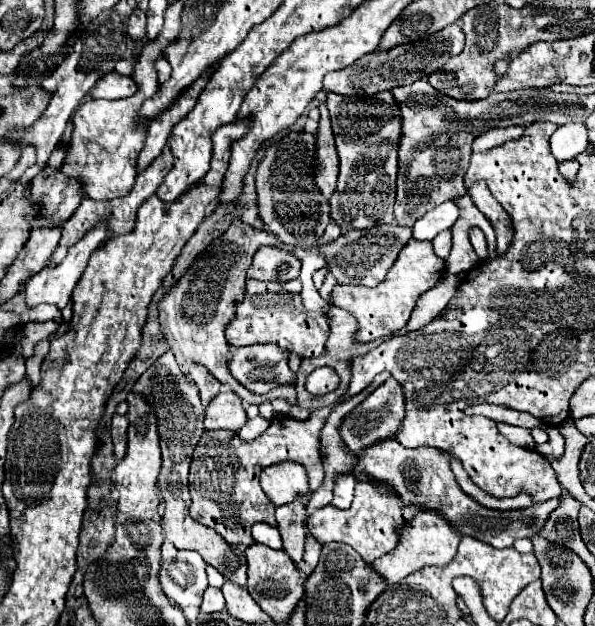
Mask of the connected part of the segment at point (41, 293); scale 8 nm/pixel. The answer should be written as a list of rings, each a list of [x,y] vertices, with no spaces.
[[[94,227],[92,231],[88,231],[88,235],[84,235],[74,247],[70,247],[68,255],[62,259],[62,263],[54,269],[42,269],[38,275],[34,275],[28,285],[26,285],[26,305],[28,307],[36,307],[40,303],[50,303],[50,305],[56,305],[58,309],[64,309],[68,303],[70,303],[70,297],[72,297],[72,289],[76,287],[76,283],[80,281],[84,269],[86,269],[86,263],[90,259],[90,255],[100,247],[100,243],[106,241],[106,227]]]

